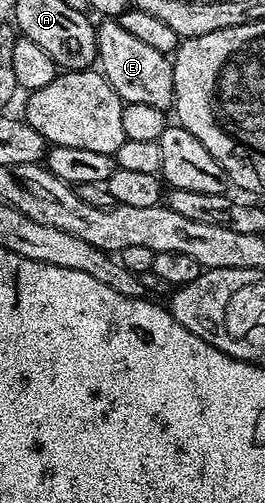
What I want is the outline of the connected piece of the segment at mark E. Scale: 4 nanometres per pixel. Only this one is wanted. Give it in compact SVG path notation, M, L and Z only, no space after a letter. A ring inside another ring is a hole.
M105 19L97 25L98 57L100 73L112 84L123 103L149 104L151 108L169 111L174 104L174 63L167 55L156 52L149 44L143 44L137 36L119 26L113 19Z

